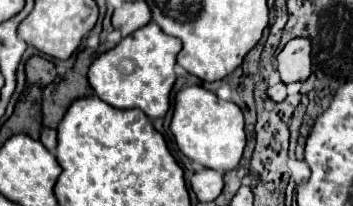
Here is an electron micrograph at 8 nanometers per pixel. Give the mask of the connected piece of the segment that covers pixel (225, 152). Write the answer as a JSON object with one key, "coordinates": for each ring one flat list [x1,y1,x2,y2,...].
{"coordinates":[[200,86,182,88,176,94,176,106,174,106,170,130,176,138,180,152,190,160,200,162,206,168,228,172,236,168,242,160,242,152,246,146,242,110,234,102,220,100,210,90,204,90]]}

